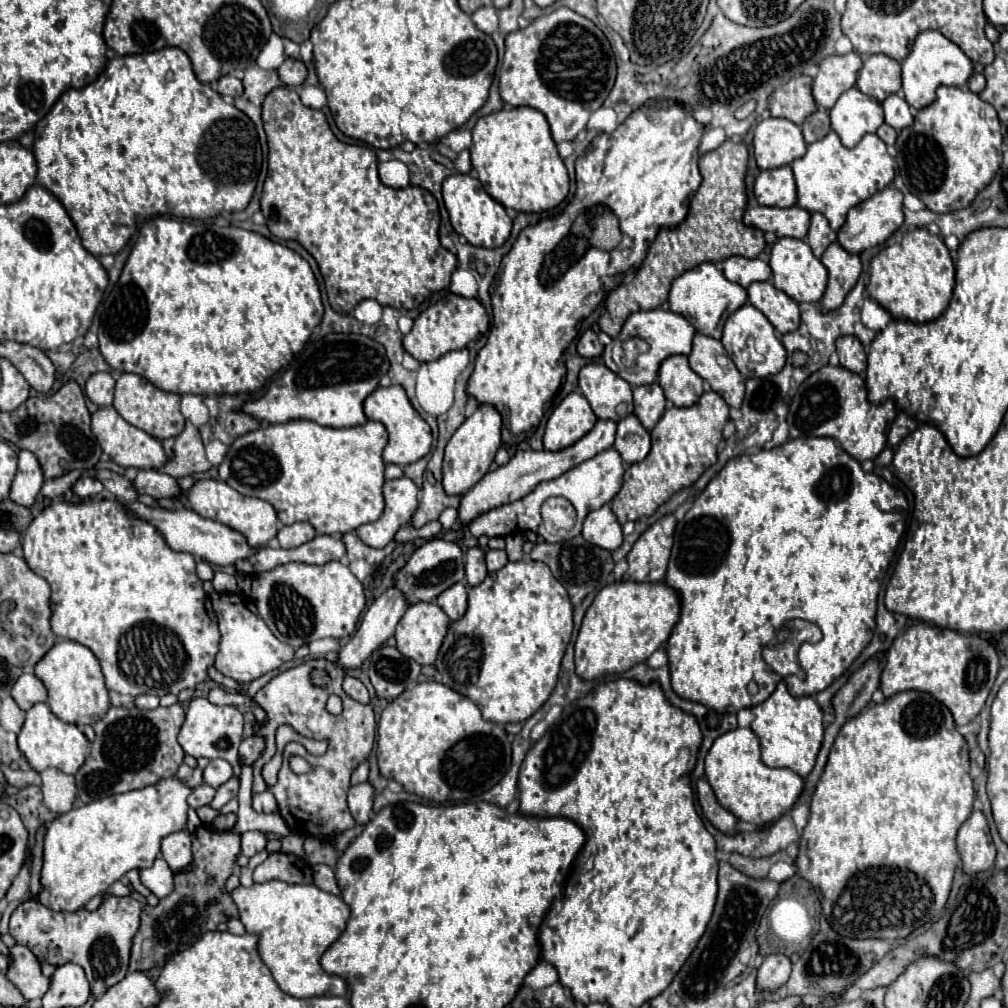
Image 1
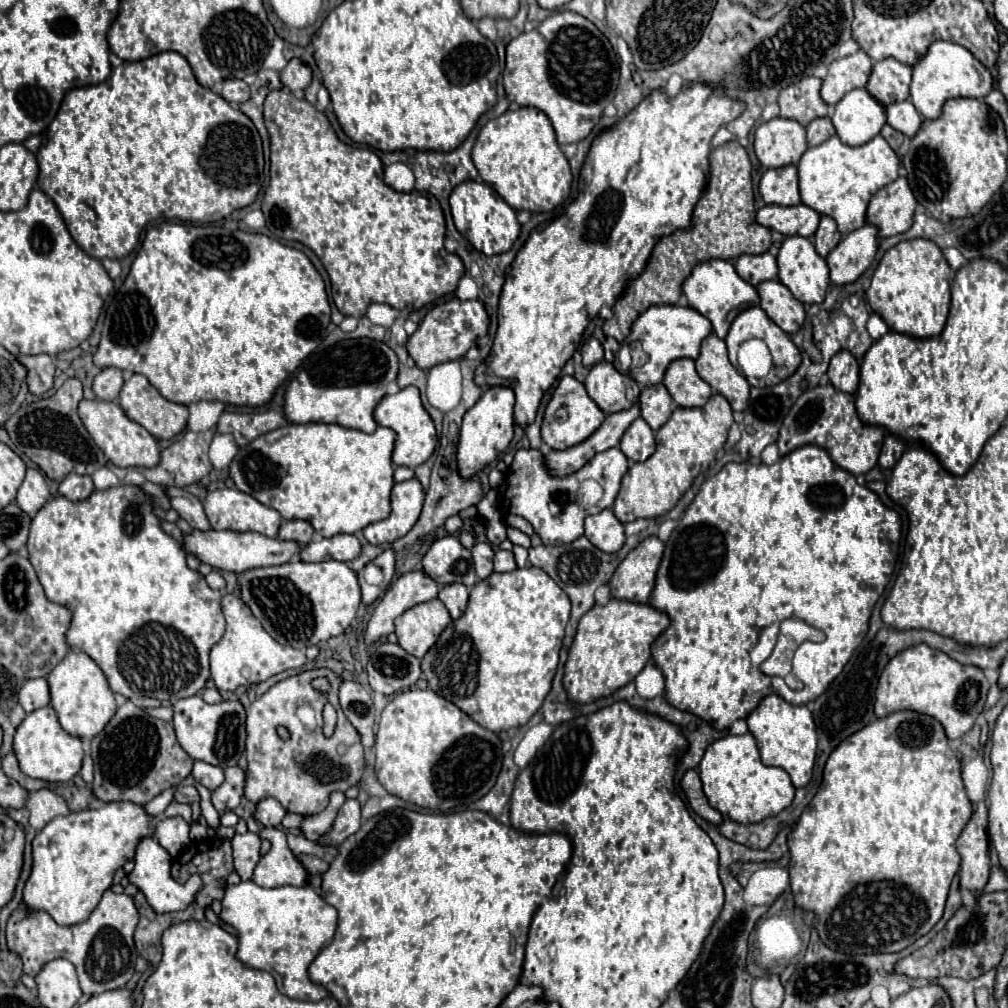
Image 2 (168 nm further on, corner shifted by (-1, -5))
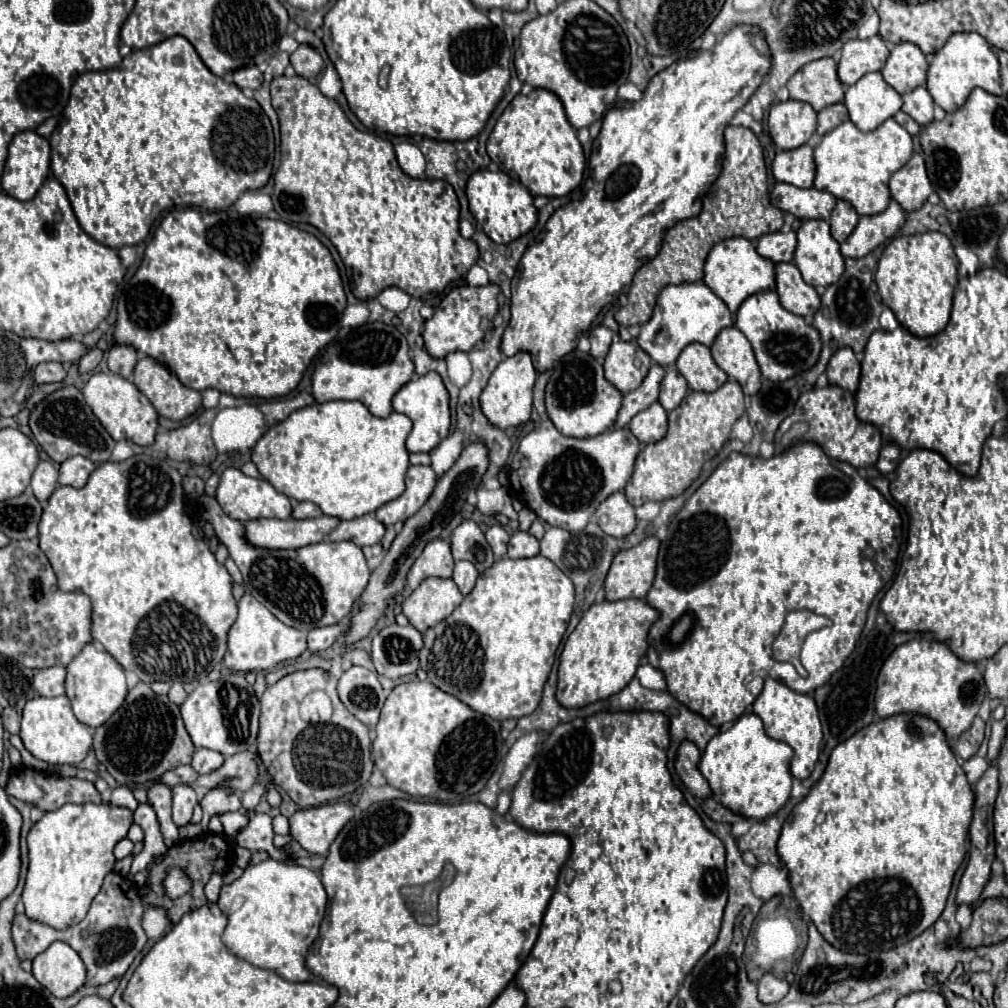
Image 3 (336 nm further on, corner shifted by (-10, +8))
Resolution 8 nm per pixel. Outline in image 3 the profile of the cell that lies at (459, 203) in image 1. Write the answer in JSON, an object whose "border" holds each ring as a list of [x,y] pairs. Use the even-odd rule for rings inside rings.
{"border":[[[476,171],[466,183],[466,195],[470,203],[470,213],[476,217],[478,225],[494,243],[510,243],[526,235],[538,221],[538,211],[534,207],[534,197],[530,191],[502,171]]]}

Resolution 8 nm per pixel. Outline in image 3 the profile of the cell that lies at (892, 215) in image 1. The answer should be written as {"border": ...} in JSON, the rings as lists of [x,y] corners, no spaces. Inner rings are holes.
{"border":[[[914,153],[912,159],[892,175],[890,193],[906,211],[916,211],[932,195],[932,183],[926,175],[924,157]]]}

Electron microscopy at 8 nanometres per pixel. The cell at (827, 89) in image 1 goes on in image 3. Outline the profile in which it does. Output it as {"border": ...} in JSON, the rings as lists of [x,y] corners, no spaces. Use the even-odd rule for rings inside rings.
{"border":[[[880,35],[870,39],[850,39],[842,47],[842,57],[838,63],[838,77],[844,85],[856,83],[862,75],[880,71],[888,59],[890,51]]]}

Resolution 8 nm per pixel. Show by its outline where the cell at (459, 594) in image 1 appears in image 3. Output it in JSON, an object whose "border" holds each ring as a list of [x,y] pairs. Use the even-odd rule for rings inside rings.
{"border":[[[458,561],[454,567],[454,575],[452,575],[454,583],[458,585],[462,595],[468,595],[478,579],[478,571],[470,561]]]}

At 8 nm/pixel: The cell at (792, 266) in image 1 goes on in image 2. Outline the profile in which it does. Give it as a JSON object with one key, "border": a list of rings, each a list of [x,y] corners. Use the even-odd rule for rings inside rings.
{"border":[[[801,236],[785,238],[777,254],[777,264],[779,264],[779,282],[785,284],[799,302],[821,304],[829,288],[829,268],[825,260],[817,256],[813,242],[809,238],[801,238]]]}

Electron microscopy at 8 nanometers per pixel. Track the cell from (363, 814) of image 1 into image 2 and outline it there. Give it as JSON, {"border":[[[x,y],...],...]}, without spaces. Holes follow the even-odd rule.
{"border":[[[353,798],[341,806],[331,830],[325,836],[321,836],[321,840],[331,844],[341,844],[349,836],[353,836],[359,828],[361,828],[361,804],[357,798]]]}

